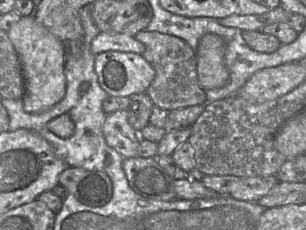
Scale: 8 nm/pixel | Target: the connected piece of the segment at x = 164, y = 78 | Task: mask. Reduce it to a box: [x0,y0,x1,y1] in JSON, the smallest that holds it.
[135,30,208,111]

